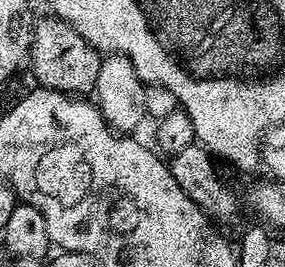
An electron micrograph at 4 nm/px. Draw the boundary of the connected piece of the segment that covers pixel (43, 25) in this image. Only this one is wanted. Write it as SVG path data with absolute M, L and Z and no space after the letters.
M56 17L38 18L29 40L28 66L33 66L36 82L53 91L63 91L66 95L84 96L95 88L95 77L99 77L99 65L103 55L89 44L69 23Z

